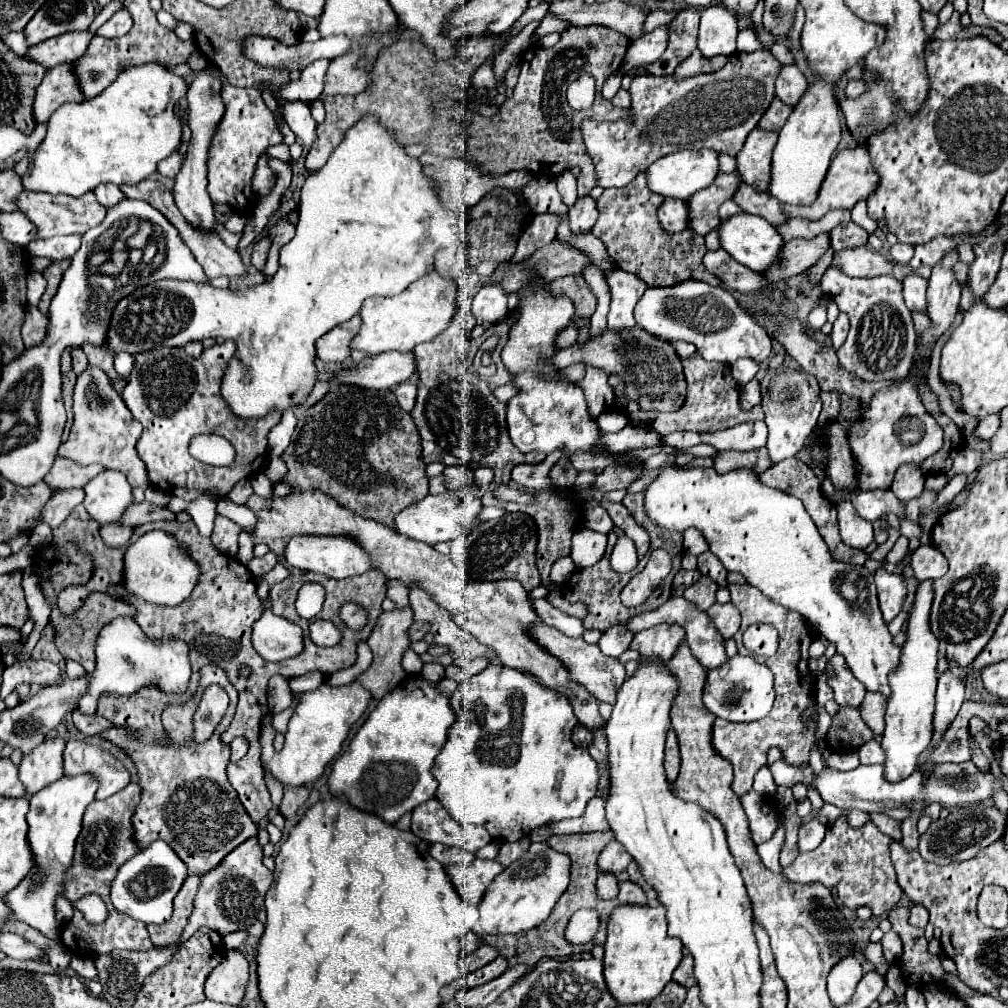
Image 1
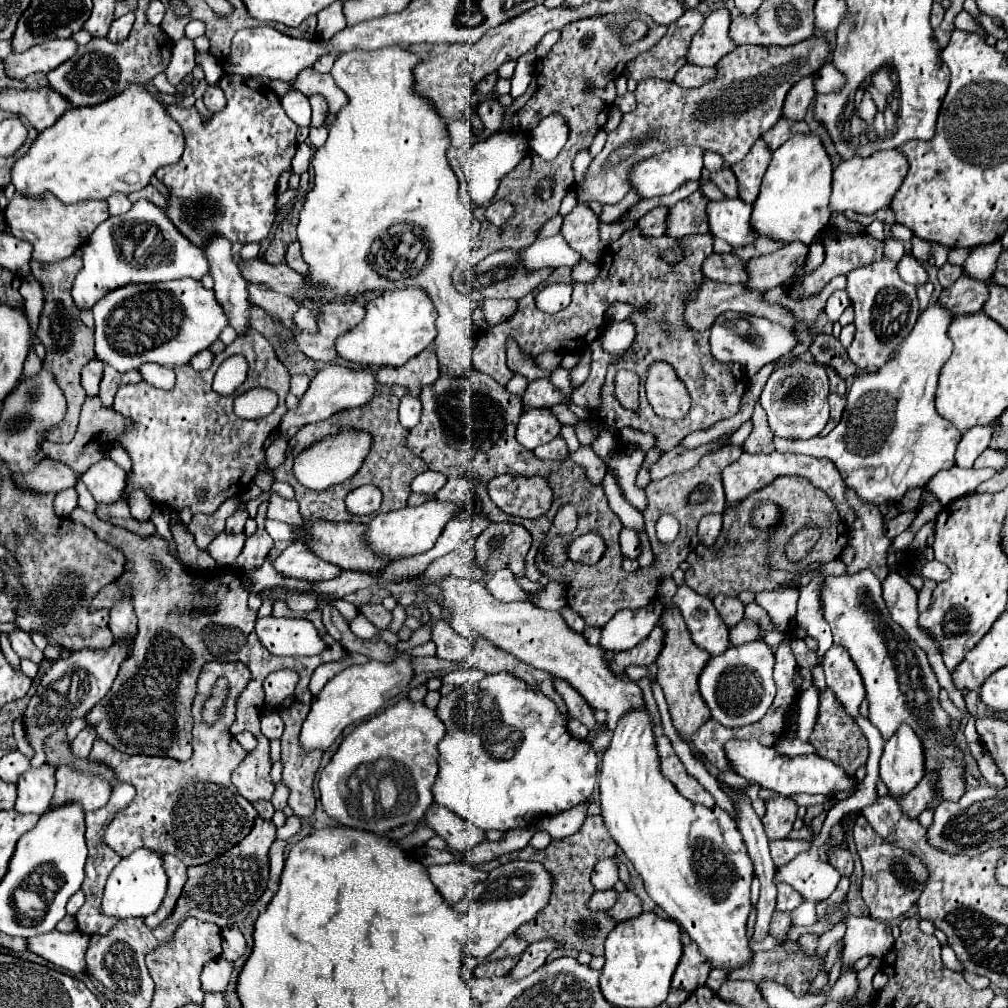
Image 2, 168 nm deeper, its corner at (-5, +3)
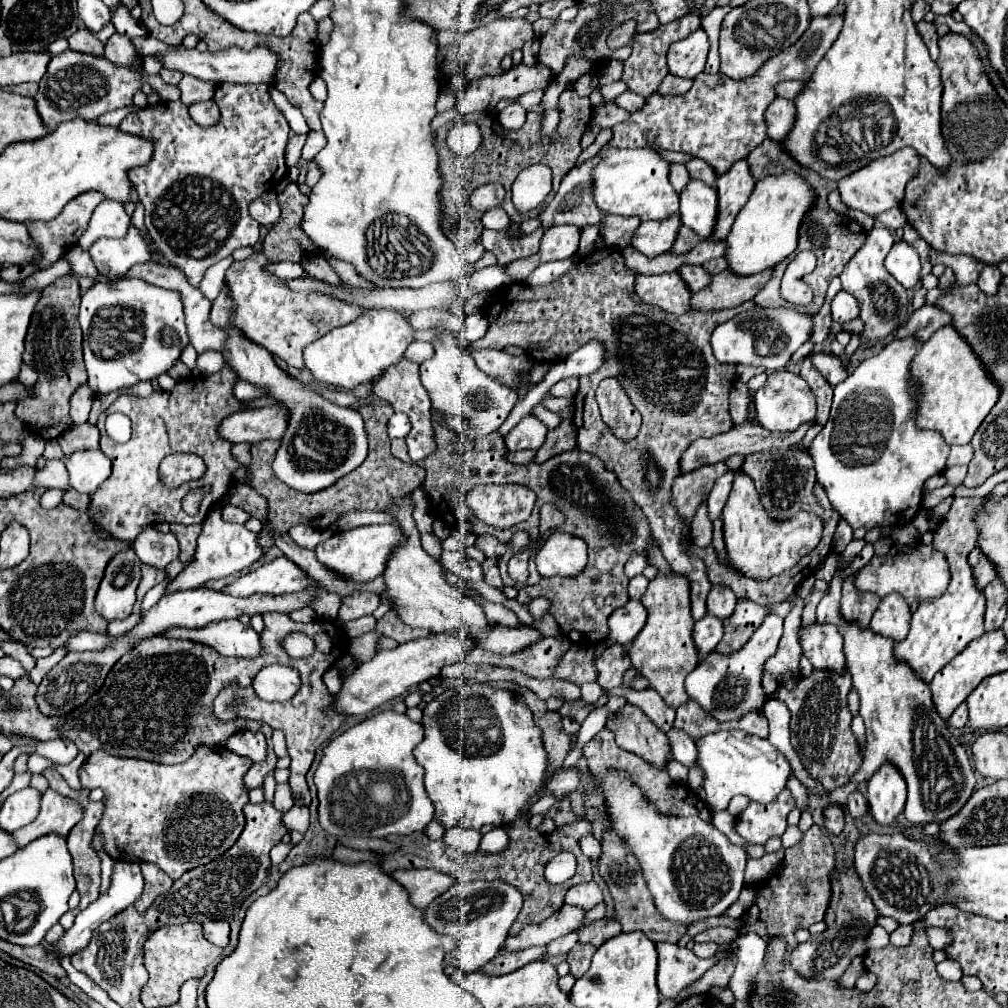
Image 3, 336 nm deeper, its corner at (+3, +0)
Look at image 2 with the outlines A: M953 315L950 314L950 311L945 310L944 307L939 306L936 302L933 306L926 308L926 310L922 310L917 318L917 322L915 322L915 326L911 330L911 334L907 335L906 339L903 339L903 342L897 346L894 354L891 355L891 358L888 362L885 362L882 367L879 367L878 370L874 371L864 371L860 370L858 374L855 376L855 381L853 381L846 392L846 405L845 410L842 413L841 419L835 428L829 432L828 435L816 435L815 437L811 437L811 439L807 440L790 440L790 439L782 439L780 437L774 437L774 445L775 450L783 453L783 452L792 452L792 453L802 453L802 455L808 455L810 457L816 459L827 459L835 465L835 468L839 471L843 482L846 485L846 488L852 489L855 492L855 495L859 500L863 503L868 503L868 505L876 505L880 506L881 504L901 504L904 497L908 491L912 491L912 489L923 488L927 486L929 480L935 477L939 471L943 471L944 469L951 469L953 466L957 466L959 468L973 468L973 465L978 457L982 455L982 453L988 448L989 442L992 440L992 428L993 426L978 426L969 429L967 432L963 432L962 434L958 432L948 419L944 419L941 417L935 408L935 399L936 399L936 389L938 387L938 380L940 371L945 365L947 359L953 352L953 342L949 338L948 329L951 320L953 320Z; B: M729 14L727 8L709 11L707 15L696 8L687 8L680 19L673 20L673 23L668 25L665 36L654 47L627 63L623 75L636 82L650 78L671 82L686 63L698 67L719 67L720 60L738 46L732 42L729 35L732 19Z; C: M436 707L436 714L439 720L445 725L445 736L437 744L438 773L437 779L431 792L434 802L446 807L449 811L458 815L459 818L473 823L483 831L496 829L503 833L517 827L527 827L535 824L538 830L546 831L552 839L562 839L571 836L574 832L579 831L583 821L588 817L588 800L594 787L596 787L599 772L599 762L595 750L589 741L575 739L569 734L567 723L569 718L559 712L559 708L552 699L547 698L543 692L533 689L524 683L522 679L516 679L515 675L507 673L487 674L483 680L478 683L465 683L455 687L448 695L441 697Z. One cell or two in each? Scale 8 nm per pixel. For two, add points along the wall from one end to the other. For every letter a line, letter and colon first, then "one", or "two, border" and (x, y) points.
A: two, border (962, 434), (956, 444), (956, 465)
B: two, border (707, 15), (690, 40), (685, 56), (687, 62)
C: two, border (586, 803), (584, 801), (561, 813), (542, 815), (534, 823)

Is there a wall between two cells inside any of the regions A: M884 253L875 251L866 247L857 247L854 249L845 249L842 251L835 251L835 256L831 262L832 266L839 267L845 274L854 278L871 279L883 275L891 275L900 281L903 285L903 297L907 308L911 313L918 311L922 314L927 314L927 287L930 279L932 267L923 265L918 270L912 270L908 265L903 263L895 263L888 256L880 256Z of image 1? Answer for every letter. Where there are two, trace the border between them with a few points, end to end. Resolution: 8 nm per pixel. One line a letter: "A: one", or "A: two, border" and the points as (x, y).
A: two, border (926, 279), (914, 273), (909, 274), (900, 282)

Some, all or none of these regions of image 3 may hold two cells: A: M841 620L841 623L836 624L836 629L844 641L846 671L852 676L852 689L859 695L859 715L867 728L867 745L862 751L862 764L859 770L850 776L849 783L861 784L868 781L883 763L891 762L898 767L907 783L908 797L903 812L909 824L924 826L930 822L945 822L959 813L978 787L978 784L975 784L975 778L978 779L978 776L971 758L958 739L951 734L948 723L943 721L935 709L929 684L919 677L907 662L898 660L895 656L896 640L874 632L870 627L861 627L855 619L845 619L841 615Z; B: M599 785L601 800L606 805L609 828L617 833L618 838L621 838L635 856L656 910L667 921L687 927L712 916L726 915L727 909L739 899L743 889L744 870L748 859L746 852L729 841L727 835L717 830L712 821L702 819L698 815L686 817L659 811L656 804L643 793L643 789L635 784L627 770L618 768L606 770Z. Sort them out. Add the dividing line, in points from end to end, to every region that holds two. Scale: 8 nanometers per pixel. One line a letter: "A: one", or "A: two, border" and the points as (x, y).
A: one
B: one

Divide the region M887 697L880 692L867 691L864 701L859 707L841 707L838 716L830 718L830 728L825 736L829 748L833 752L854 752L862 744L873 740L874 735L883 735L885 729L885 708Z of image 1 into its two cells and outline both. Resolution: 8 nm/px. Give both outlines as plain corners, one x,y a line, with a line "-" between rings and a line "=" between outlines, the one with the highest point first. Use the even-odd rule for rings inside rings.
867,691
860,707
862,719
876,736
883,735
885,729
885,708
887,697
880,692
=
841,707
838,716
830,718
829,720
830,728
827,731
828,734
825,736
827,744
830,746
829,748
833,750
833,752
854,752
858,751
858,748
862,746
862,744
873,740
874,731
865,724
864,719
862,719
860,707

